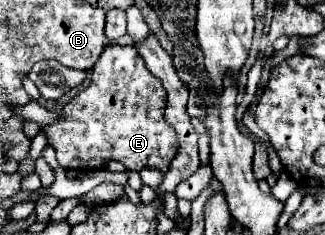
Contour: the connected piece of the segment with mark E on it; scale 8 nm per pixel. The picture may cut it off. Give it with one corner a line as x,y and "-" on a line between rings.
111,43
103,49
99,61
91,69
91,83
81,93
77,93
65,107
57,111
57,121
53,125
45,125
43,133
47,141
57,151
57,161
65,169
75,171
95,171
107,167
111,161
121,161
129,171
143,171
143,169
159,169
161,173
169,171
169,163
177,155
179,141
173,127
163,117
167,93
163,85
147,71
141,55
135,51
133,45
119,45

